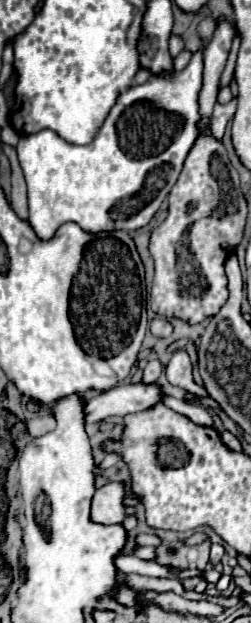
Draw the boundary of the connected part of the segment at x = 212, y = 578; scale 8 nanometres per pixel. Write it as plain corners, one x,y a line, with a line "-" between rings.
214,568
207,572
199,571
197,569
189,569
189,577
202,576
211,585
216,585
221,575
222,574

